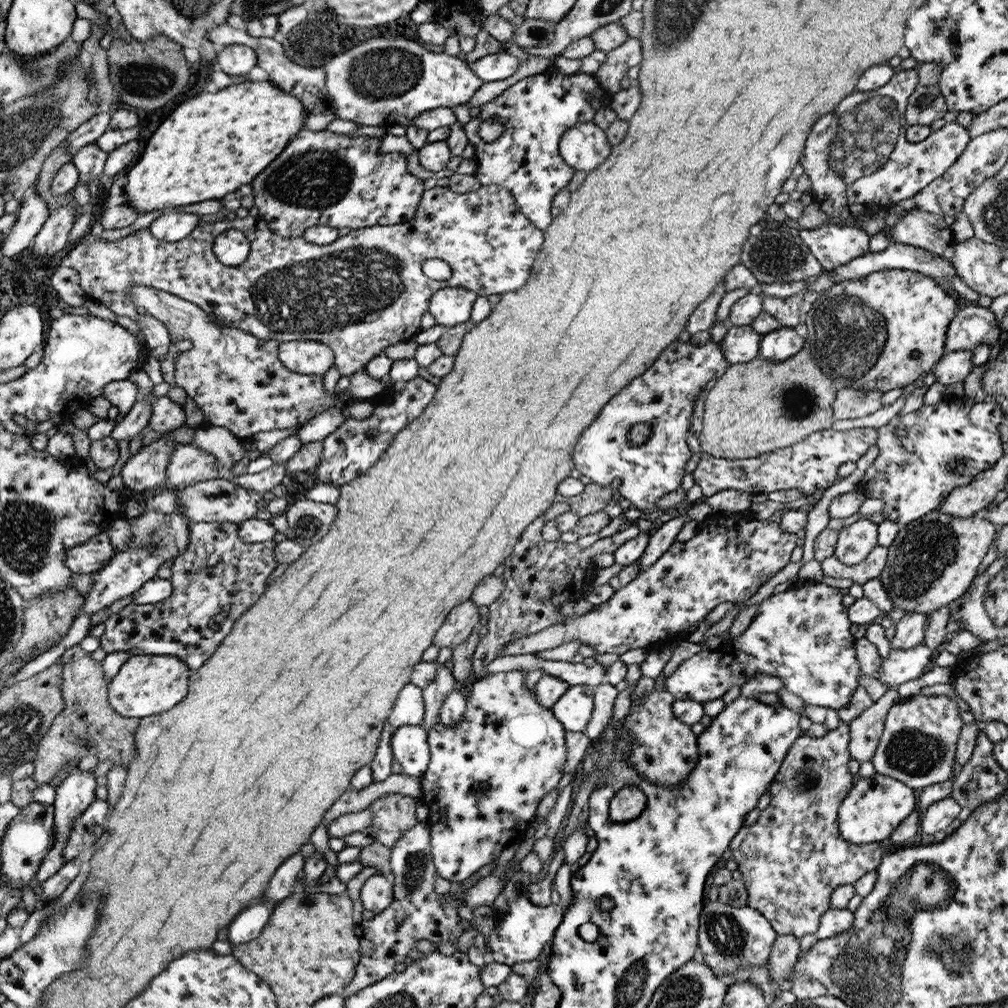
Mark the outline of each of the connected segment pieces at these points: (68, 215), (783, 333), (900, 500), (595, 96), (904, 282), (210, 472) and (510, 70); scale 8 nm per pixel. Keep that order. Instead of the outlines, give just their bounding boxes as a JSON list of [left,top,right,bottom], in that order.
[[31,193,80,256],[759,327,805,362],[860,401,1005,527],[463,65,610,231],[810,269,961,394],[165,443,218,488],[469,51,519,83]]

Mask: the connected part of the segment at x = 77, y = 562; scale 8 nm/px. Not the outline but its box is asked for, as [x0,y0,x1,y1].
[65,533,114,573]

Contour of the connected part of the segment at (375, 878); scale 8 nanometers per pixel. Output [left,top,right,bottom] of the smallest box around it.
[359,872,393,912]

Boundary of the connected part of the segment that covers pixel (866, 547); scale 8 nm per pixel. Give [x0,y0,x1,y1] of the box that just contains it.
[834,519,878,566]

